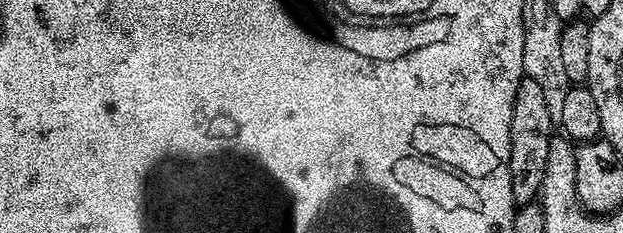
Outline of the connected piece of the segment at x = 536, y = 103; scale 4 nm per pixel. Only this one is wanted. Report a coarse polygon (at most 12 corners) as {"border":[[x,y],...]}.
{"border":[[521,78],[510,164],[517,207],[537,201],[554,124],[542,88]]}

